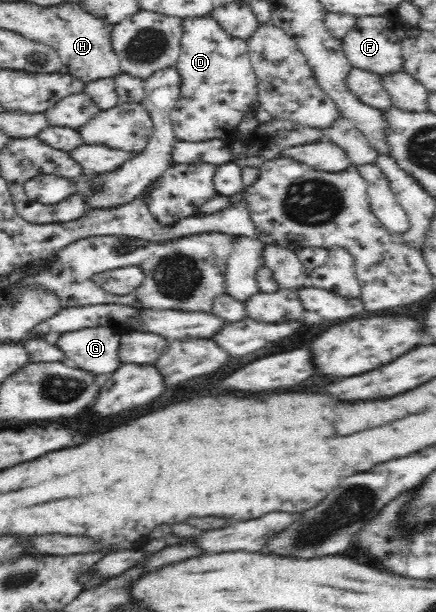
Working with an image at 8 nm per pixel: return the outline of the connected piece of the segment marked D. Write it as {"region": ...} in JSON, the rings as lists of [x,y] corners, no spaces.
{"region":[[[200,17],[200,18],[187,18],[183,19],[183,35],[181,38],[181,52],[178,58],[178,62],[175,66],[178,69],[178,74],[181,78],[181,93],[171,110],[171,121],[174,129],[174,135],[178,141],[186,141],[189,143],[206,142],[212,139],[218,139],[223,141],[232,141],[237,138],[239,134],[236,132],[240,120],[244,118],[244,113],[250,112],[250,104],[256,102],[257,94],[257,74],[252,67],[252,62],[249,60],[247,41],[240,37],[232,37],[228,35],[212,17]]]}

